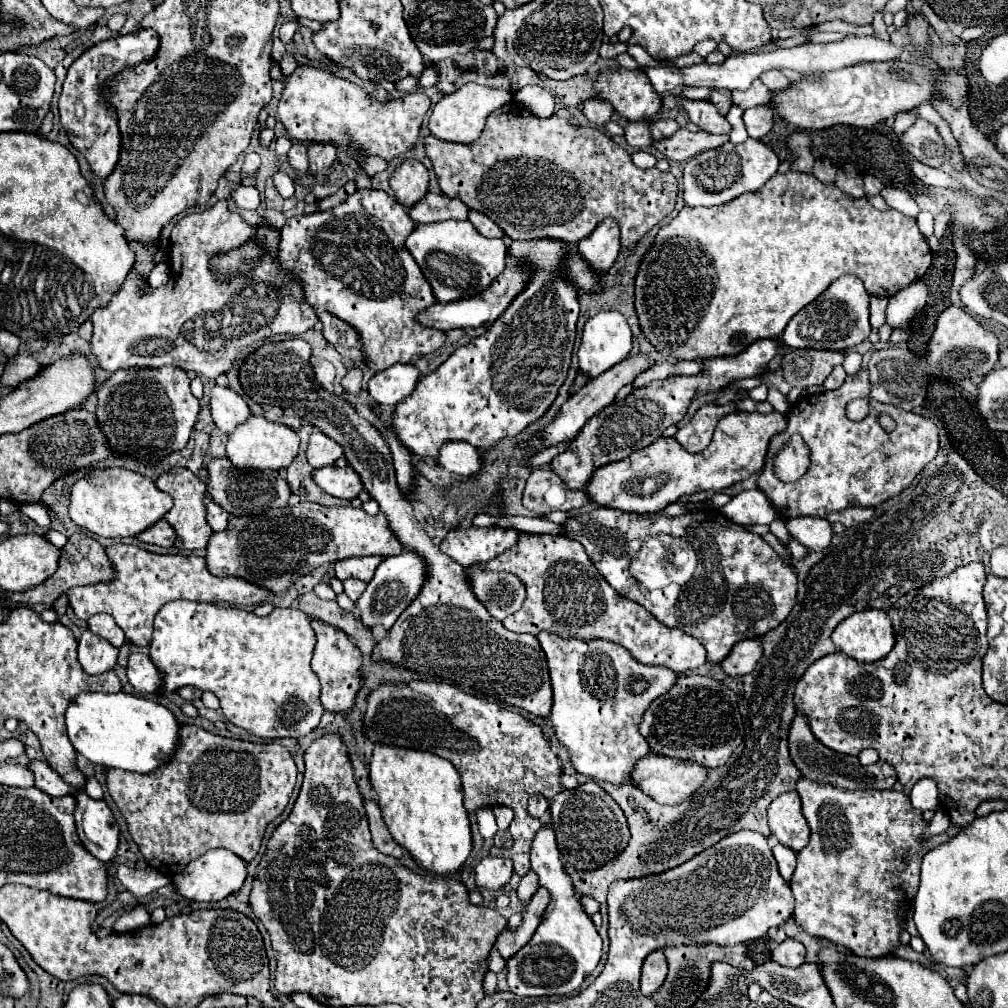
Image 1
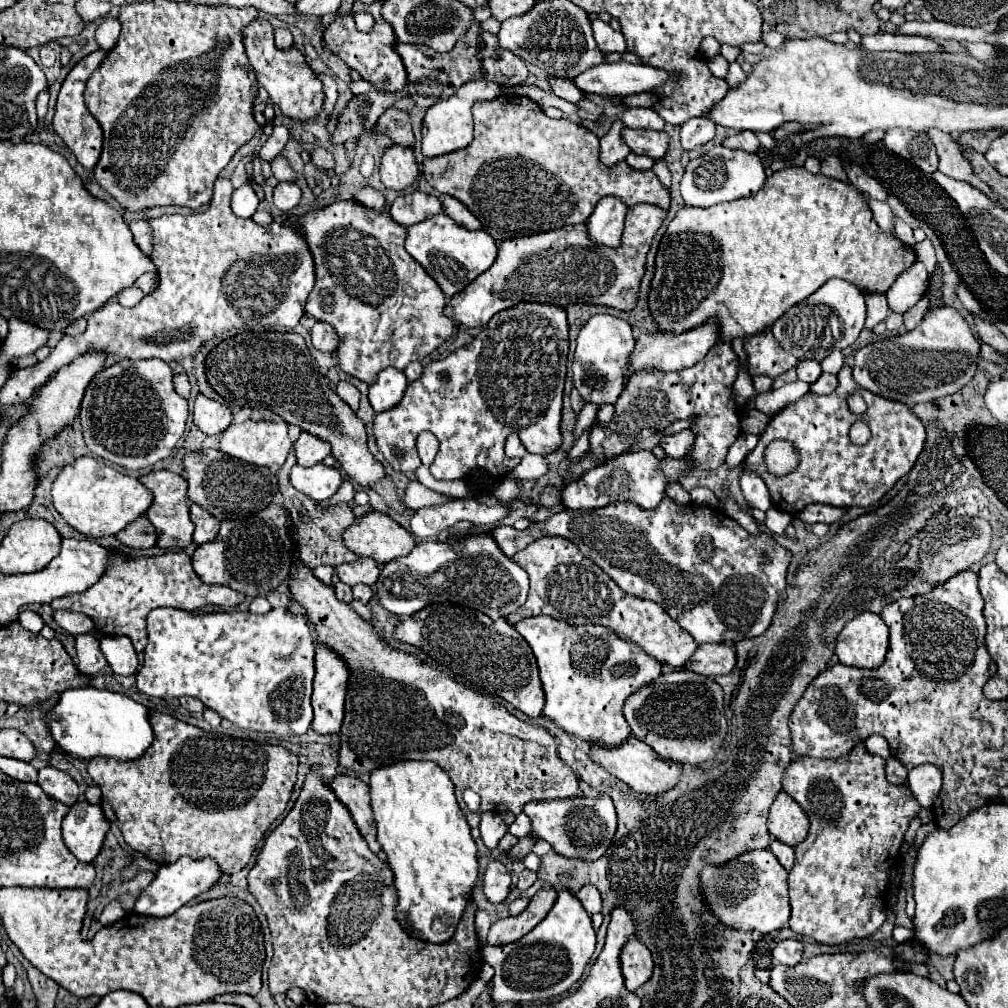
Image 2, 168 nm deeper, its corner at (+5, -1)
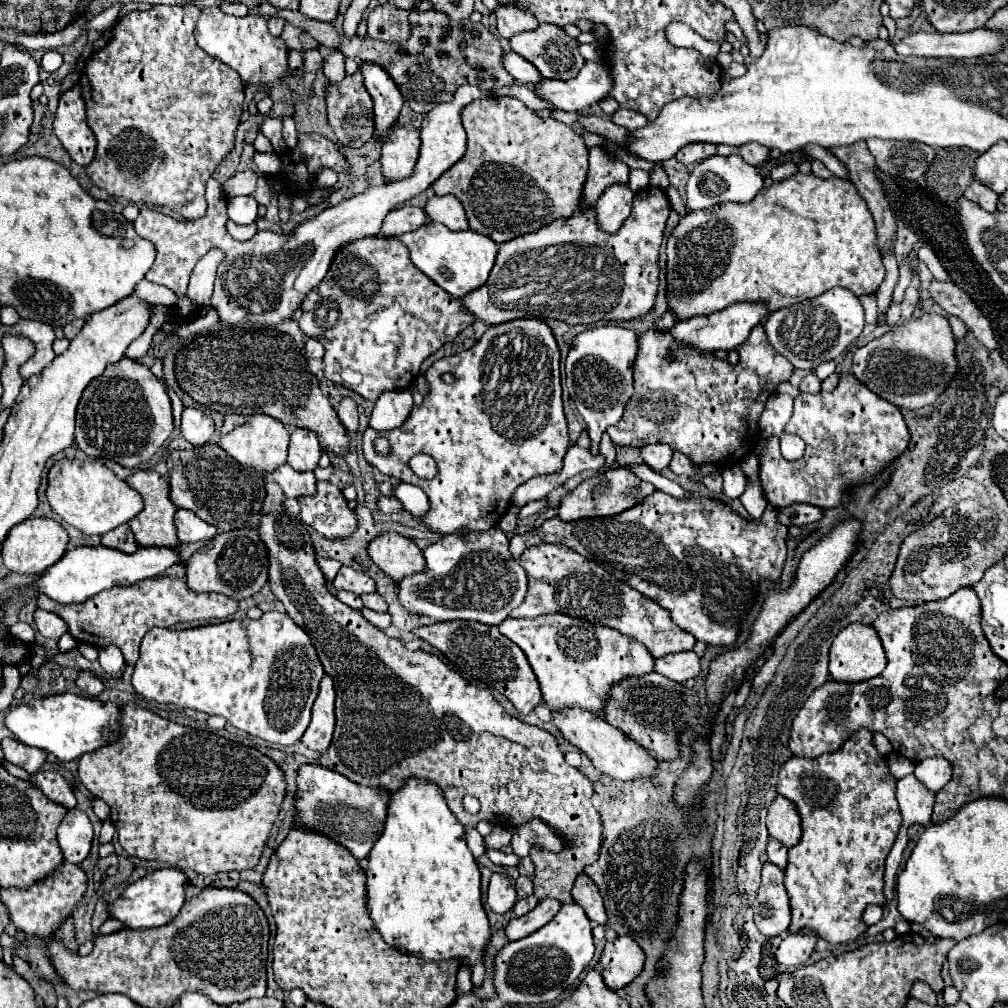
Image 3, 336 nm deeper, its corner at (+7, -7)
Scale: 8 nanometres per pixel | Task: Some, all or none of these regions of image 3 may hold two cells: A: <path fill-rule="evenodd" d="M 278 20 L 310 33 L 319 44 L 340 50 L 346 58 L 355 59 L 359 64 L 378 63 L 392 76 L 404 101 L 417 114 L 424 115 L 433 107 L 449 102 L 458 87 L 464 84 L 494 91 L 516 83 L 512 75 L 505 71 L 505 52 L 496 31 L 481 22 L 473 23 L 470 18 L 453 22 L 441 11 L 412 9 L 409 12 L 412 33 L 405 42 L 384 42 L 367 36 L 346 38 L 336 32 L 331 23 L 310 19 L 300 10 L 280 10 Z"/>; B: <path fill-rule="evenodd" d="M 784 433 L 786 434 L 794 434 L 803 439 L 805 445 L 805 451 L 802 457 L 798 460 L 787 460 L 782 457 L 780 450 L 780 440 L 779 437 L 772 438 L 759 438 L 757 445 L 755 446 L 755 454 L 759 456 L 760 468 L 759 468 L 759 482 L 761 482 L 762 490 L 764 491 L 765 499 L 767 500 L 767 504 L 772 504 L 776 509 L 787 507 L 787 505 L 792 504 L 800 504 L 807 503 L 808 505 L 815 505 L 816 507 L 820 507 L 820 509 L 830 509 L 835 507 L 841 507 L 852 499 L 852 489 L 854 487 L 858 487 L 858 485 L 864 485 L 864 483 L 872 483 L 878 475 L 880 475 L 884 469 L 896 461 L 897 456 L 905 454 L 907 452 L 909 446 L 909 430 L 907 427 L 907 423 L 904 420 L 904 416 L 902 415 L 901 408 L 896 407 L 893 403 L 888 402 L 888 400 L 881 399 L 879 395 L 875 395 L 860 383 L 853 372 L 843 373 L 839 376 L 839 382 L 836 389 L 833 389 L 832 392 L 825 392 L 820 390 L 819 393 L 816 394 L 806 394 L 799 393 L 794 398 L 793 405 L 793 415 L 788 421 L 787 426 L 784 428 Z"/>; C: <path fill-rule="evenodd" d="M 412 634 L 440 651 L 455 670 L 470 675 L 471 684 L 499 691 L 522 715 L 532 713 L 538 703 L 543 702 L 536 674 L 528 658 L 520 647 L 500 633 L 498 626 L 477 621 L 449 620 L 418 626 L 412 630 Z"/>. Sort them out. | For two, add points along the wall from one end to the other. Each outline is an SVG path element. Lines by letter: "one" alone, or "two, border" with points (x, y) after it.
A: one
B: one
C: one

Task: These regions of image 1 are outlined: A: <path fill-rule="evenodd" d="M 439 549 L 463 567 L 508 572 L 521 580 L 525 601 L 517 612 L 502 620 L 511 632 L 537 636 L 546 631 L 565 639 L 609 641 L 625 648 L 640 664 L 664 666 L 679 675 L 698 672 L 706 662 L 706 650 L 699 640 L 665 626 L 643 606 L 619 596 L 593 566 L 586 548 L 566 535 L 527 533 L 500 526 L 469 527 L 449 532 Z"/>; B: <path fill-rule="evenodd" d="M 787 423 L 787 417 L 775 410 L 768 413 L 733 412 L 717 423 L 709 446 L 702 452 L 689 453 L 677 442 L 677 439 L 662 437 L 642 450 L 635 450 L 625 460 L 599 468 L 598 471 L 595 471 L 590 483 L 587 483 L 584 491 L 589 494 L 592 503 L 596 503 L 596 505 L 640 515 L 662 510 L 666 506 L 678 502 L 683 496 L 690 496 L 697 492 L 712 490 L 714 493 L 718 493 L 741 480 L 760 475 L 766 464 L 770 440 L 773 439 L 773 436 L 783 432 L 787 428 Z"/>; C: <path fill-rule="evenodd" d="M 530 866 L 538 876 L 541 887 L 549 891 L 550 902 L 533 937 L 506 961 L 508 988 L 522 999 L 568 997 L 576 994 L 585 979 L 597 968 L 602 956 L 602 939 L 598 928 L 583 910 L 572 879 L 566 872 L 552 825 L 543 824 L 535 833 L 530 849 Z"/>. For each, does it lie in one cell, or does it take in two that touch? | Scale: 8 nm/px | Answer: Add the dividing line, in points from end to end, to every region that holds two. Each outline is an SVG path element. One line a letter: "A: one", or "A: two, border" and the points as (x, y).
A: two, border (517, 531), (515, 542), (505, 551), (502, 551), (492, 559), (473, 562), (469, 566)
B: one
C: one

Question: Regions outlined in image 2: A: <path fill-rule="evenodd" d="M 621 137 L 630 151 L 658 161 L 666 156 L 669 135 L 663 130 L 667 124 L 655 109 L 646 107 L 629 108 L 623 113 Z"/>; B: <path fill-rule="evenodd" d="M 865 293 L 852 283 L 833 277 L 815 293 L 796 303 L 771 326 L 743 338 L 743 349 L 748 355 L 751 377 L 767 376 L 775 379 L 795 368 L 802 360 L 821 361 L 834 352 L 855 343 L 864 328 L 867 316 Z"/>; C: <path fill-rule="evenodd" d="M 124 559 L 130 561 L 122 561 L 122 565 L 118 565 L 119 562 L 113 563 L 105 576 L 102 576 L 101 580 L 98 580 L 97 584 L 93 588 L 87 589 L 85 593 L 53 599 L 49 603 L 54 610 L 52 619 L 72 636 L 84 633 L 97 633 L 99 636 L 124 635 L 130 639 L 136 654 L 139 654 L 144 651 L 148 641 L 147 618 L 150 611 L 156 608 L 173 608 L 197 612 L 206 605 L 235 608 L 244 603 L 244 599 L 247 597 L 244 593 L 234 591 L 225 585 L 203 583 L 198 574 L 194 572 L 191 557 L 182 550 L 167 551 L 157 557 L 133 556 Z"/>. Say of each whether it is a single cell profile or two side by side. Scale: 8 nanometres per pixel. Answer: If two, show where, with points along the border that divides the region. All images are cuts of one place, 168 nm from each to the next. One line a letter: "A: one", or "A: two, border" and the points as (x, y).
A: two, border (625, 126), (644, 128), (662, 130)
B: two, border (769, 327), (773, 338), (787, 352), (799, 360)
C: two, border (54, 610), (64, 609), (83, 613), (94, 624), (96, 632)

